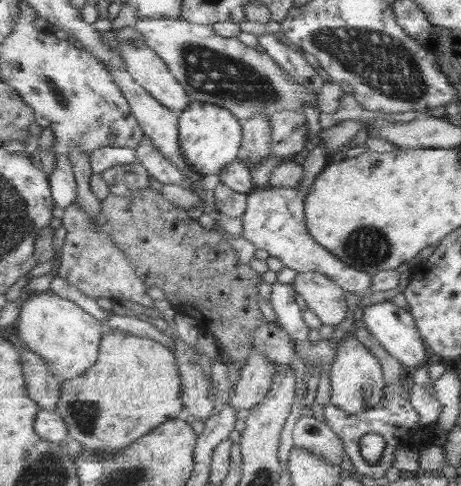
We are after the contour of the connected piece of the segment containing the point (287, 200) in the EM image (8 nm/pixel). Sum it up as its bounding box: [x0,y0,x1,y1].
[243,138,373,296]

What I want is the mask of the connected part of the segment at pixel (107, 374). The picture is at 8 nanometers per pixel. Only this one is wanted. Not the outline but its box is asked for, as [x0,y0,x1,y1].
[57,334,186,448]

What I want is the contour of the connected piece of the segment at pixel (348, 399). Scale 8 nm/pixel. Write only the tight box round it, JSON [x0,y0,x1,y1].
[331,335,387,414]

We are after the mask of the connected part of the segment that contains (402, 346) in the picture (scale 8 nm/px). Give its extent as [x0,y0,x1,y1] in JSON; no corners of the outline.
[360,300,427,372]

